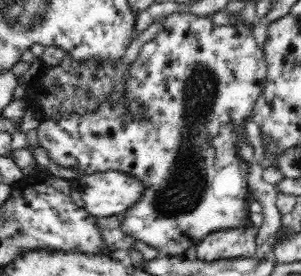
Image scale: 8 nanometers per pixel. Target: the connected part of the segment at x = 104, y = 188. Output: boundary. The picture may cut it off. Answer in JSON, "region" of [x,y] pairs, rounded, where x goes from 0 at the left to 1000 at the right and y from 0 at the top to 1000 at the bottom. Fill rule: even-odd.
{"region":[[[375,616],[286,630],[262,652],[262,674],[282,761],[322,790],[422,768],[468,725],[492,678],[452,638]]]}

